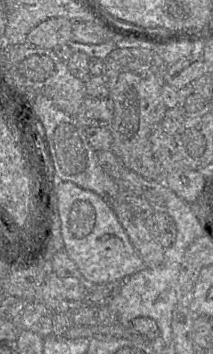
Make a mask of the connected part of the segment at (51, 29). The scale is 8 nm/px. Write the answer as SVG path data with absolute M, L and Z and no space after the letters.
M64 17L45 20L27 35L26 42L38 48L53 49L71 40L73 21Z

